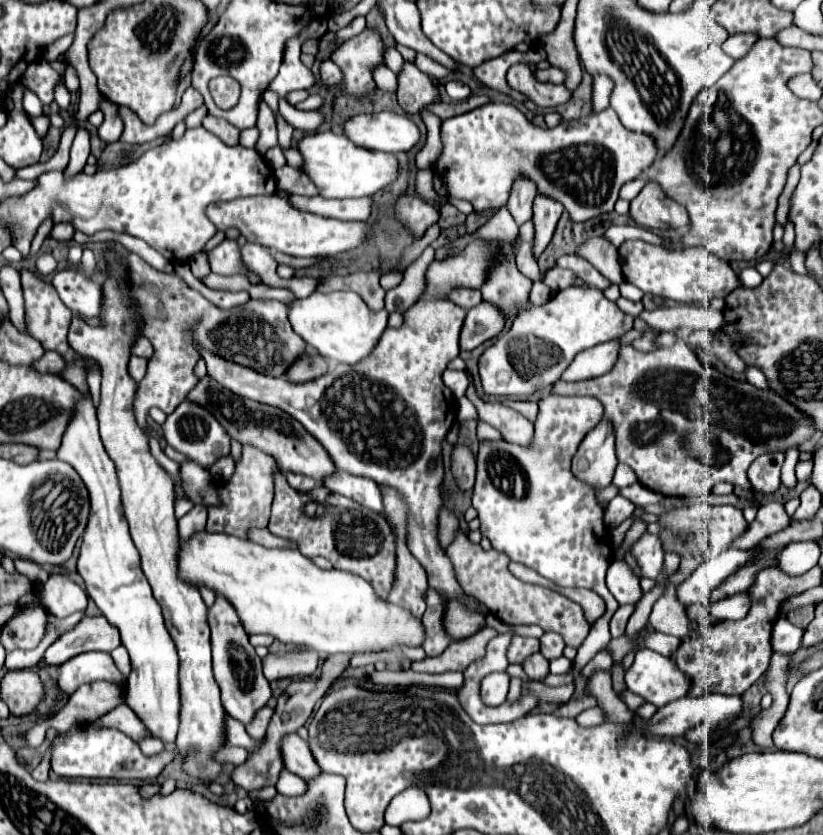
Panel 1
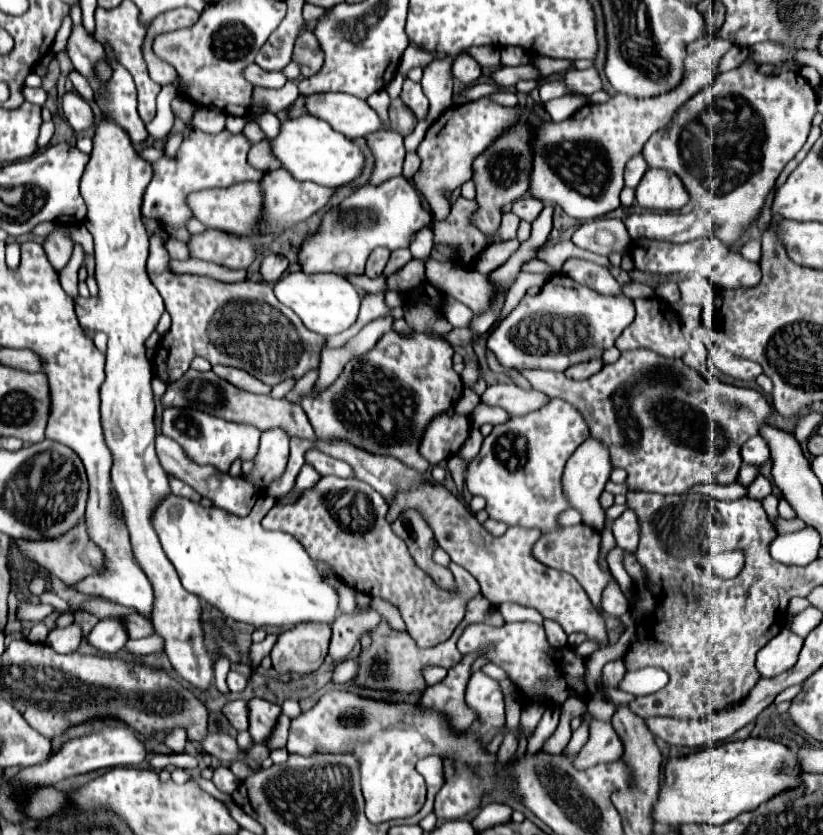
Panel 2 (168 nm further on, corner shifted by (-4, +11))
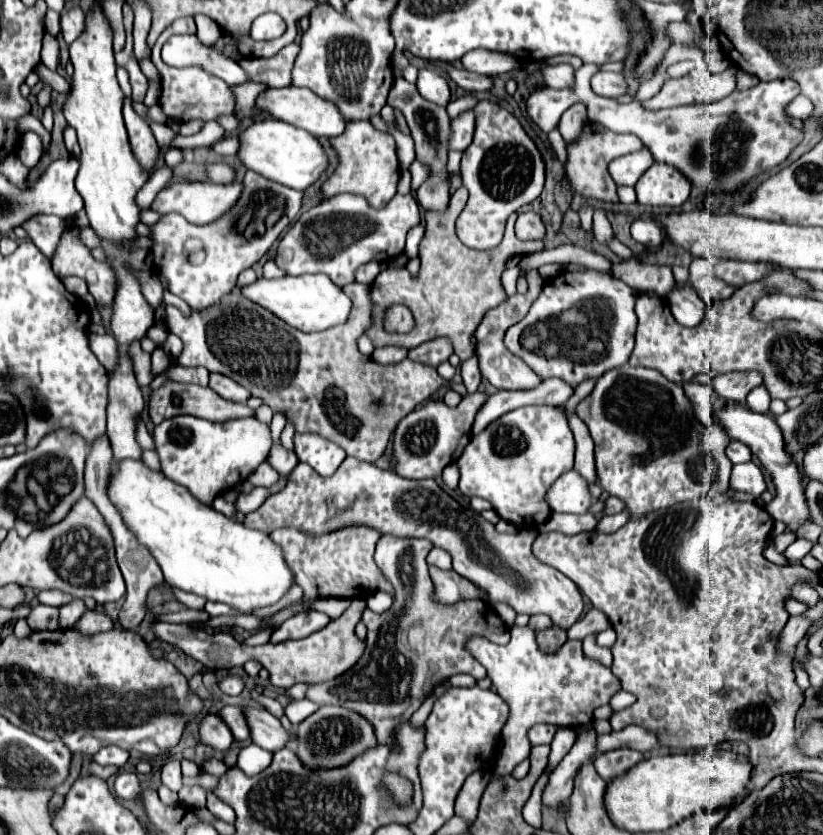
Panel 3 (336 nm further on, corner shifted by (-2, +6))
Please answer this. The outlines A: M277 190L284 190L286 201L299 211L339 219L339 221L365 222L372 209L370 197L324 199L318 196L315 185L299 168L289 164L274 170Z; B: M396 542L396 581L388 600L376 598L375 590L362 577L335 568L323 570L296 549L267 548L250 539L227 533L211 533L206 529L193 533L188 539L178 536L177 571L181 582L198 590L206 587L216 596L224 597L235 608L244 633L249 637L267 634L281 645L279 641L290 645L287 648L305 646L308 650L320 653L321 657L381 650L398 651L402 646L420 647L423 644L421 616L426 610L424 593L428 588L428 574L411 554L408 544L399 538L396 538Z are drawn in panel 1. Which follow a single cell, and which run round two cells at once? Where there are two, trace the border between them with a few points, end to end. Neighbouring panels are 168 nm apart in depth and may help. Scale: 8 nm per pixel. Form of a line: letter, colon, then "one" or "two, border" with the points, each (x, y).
A: two, border (287, 192), (302, 194), (317, 196)
B: two, border (387, 601), (404, 607), (420, 620)

